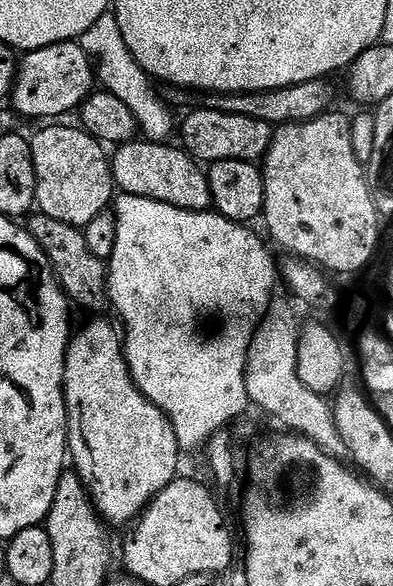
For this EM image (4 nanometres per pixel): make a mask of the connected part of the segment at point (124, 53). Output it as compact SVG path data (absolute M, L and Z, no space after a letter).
M101 21L90 25L90 29L80 36L78 40L80 48L87 53L94 62L94 70L97 82L103 90L113 93L133 113L137 128L145 140L149 142L167 142L170 135L175 132L174 117L165 103L158 97L153 86L151 76L138 66L137 61L125 38L122 37L122 29L118 29L115 21Z

